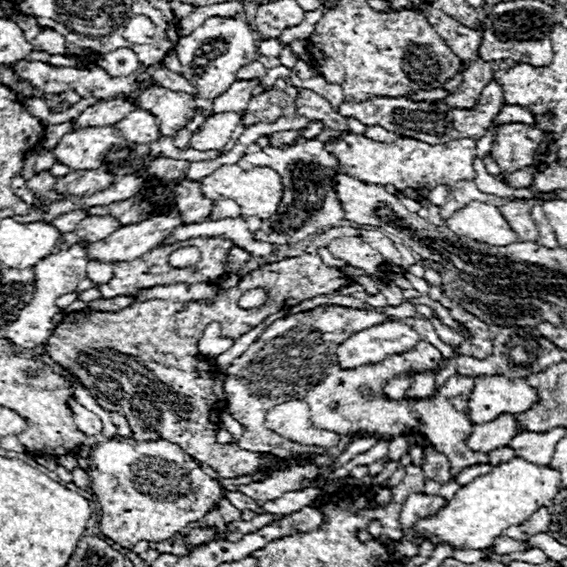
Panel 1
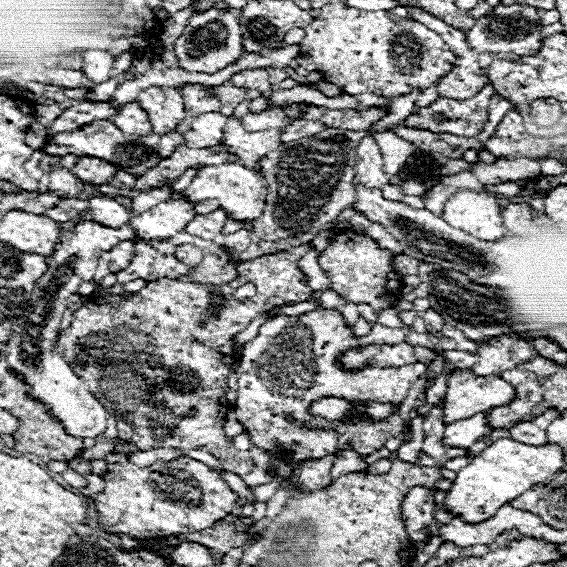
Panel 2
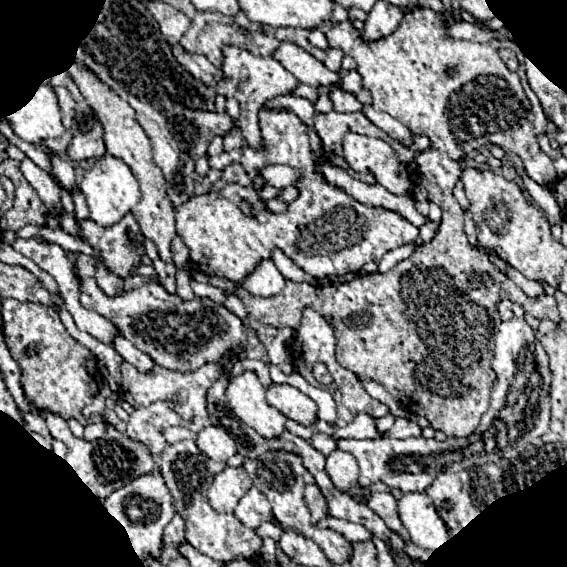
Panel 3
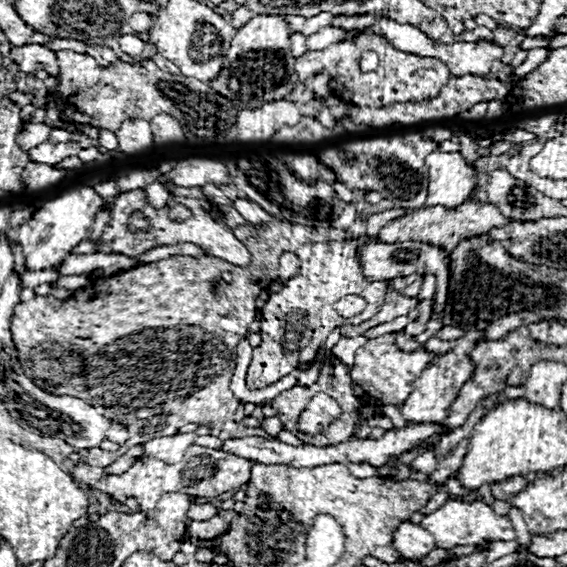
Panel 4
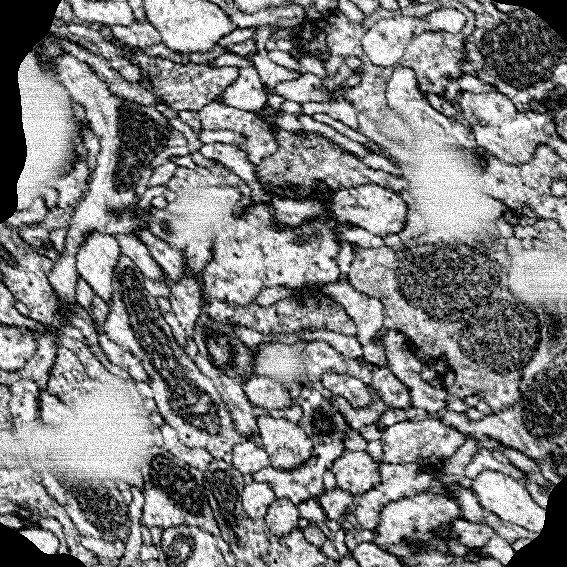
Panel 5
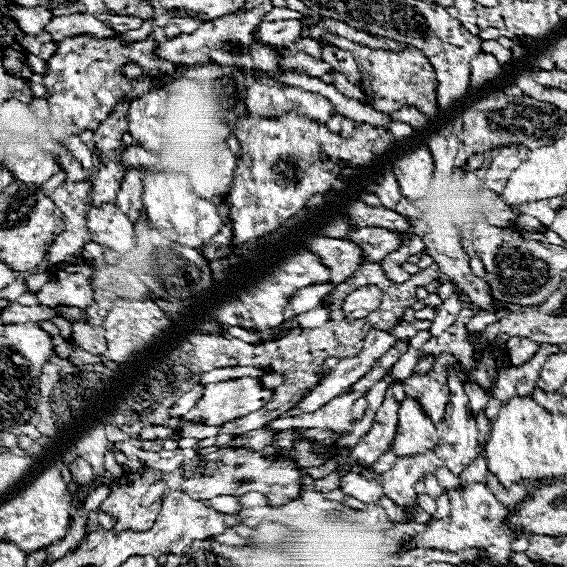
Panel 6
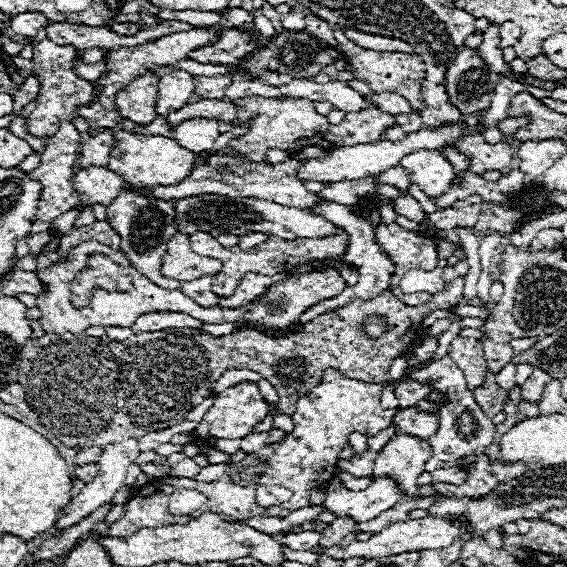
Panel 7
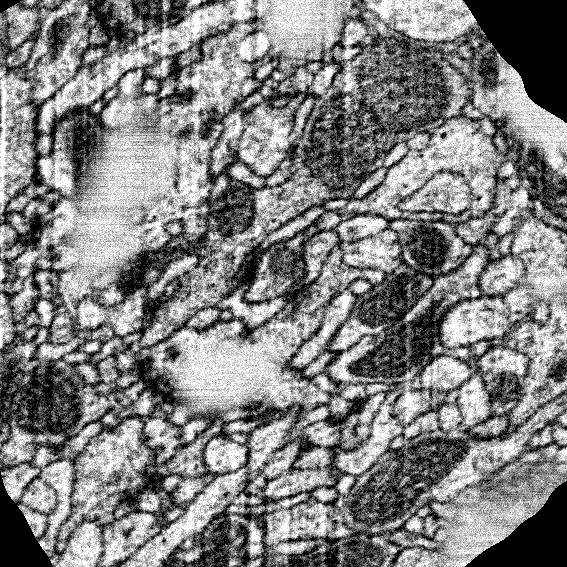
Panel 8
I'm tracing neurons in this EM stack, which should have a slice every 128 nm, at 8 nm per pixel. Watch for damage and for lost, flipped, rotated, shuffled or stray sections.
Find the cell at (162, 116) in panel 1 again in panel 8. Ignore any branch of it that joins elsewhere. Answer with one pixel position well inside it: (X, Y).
(473, 402)

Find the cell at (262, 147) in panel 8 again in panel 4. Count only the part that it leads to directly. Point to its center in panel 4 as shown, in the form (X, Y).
(295, 324)

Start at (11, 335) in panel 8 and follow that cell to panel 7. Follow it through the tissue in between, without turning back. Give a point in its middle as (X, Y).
(553, 401)

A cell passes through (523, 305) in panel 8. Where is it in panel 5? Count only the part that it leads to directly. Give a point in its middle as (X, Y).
(336, 502)

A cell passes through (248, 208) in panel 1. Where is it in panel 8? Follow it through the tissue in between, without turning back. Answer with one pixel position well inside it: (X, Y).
(480, 318)

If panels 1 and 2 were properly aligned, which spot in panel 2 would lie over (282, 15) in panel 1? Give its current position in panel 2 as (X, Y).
(278, 15)

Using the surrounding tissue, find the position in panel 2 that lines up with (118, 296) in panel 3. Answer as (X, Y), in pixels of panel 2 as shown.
(381, 149)

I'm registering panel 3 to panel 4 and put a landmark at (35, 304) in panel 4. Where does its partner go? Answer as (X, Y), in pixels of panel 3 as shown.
(448, 433)

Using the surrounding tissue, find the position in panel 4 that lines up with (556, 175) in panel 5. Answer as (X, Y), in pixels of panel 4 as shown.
(134, 516)

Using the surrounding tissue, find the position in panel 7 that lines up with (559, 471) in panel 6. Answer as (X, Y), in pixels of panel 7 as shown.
(565, 461)

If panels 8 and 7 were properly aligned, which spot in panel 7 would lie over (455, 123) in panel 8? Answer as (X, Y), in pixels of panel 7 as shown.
(54, 334)

